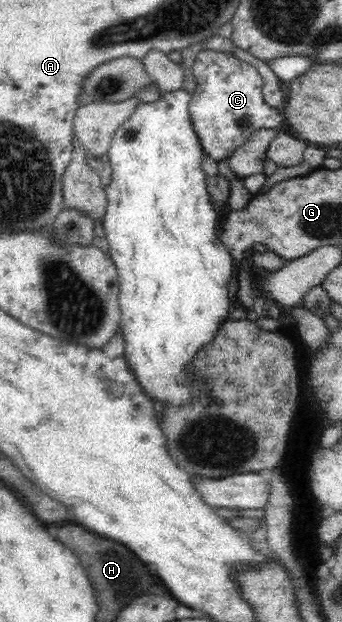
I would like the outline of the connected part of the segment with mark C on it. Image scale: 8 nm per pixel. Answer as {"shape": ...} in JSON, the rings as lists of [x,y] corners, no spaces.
{"shape":[[[203,49],[194,60],[193,74],[197,88],[189,106],[192,127],[204,152],[219,164],[223,165],[238,146],[246,144],[256,130],[280,128],[283,124],[283,115],[268,109],[262,101],[264,82],[258,70],[232,52]]]}

